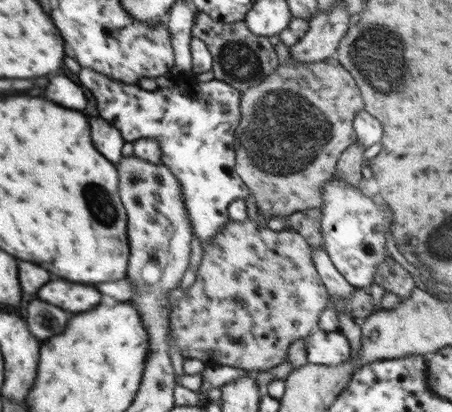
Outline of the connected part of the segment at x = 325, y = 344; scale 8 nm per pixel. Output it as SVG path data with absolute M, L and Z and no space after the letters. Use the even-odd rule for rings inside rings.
M318 329L305 337L310 364L338 365L351 358L351 345L340 331Z

